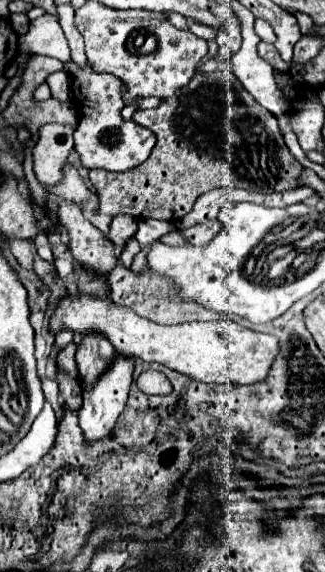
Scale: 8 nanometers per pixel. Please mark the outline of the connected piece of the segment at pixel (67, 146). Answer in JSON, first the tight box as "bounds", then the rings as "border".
{"bounds":[33,123,73,186],"border":[[[57,123],[45,124],[39,130],[39,142],[33,148],[33,170],[45,186],[59,184],[63,178],[61,168],[73,150],[73,132],[73,126]]]}

